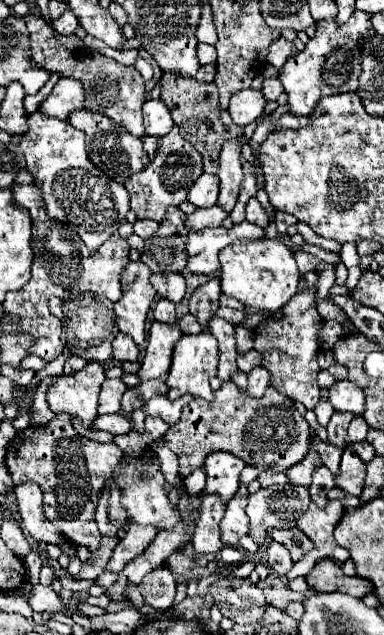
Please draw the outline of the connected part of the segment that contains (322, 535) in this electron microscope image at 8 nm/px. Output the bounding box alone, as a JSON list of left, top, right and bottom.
[288,501,350,579]

